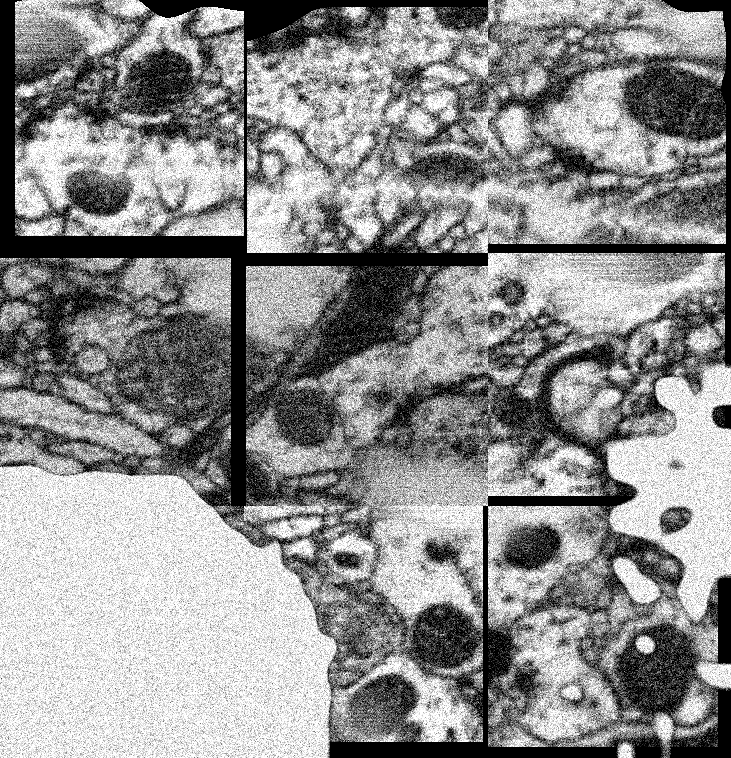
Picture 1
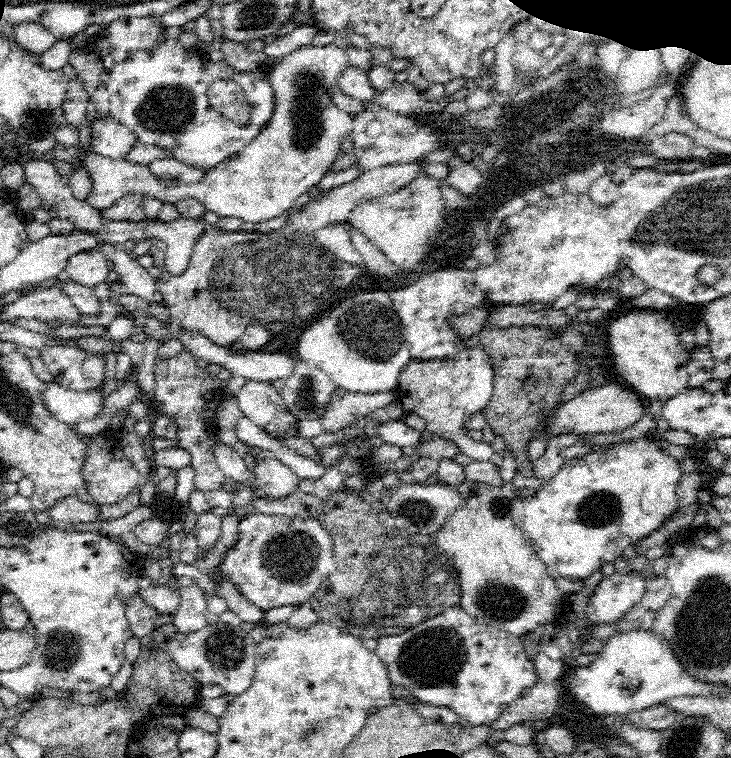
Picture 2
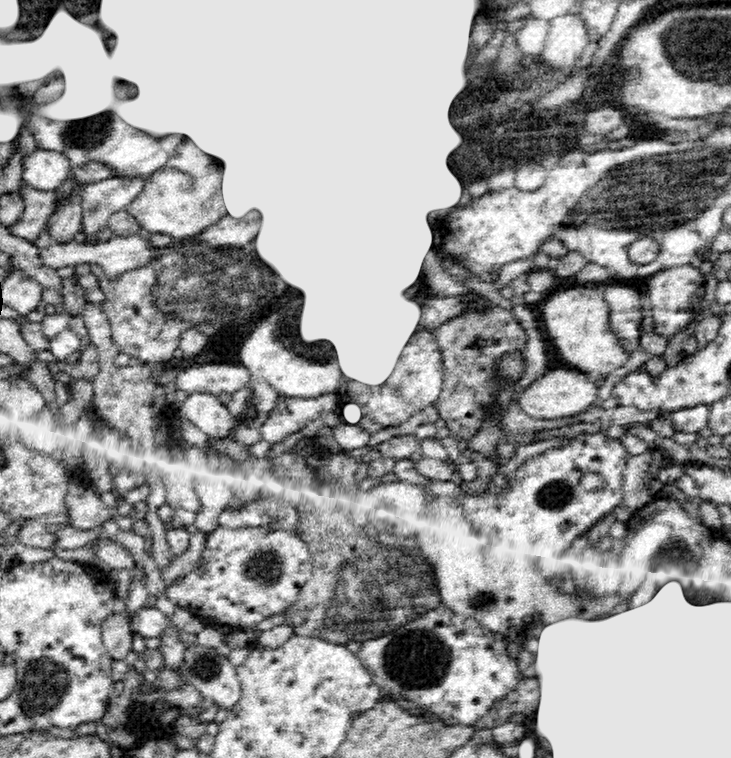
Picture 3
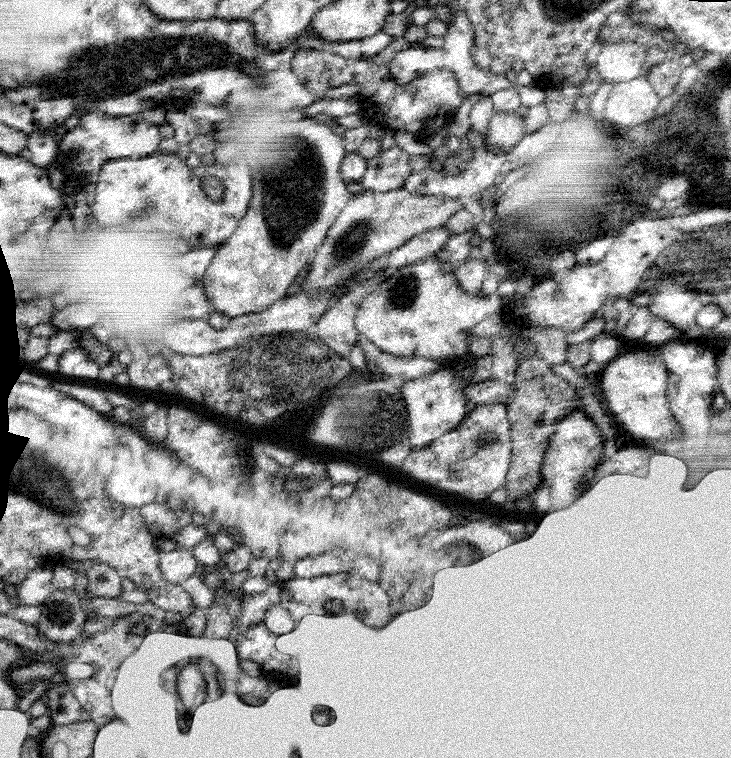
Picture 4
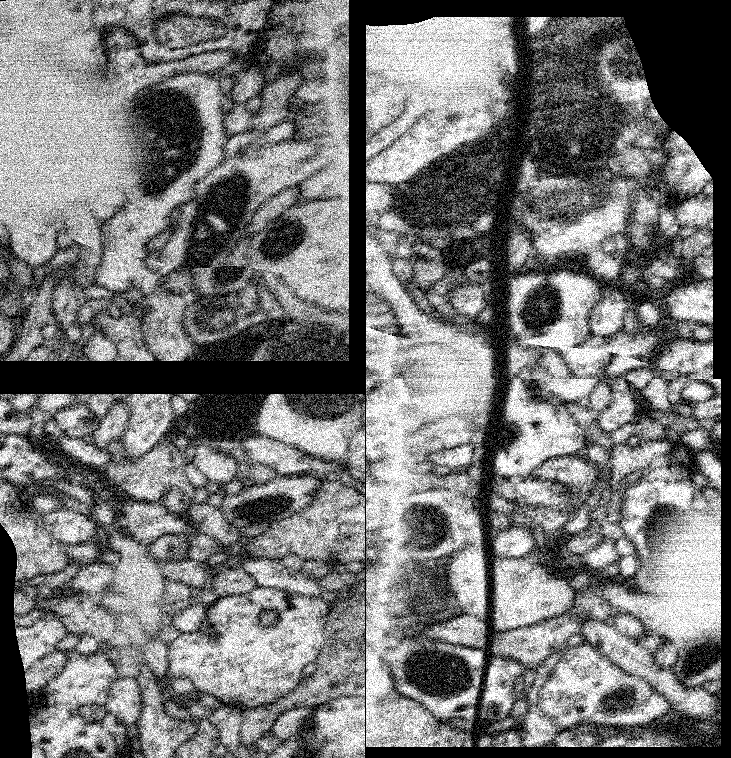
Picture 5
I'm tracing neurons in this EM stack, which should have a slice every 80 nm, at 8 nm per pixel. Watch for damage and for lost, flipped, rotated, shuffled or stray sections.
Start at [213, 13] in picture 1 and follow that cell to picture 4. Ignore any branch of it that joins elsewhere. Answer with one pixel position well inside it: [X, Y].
[362, 13]

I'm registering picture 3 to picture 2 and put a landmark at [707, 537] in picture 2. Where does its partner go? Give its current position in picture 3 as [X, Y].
[662, 514]

